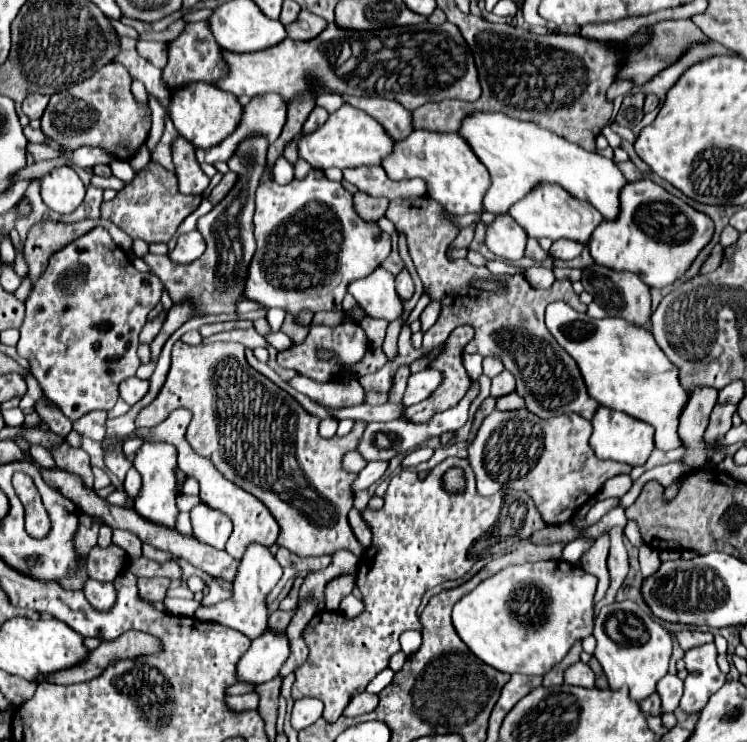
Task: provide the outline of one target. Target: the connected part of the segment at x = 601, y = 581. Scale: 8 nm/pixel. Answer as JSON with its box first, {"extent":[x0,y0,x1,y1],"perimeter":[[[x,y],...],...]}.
{"extent":[582,533,610,603],"perimeter":[[[604,533],[602,537],[596,539],[592,549],[582,557],[582,569],[586,569],[588,573],[598,577],[598,589],[594,595],[594,603],[598,603],[604,597],[604,593],[610,585],[610,577],[608,577],[608,569],[606,569],[606,557],[608,557],[608,535]]]}

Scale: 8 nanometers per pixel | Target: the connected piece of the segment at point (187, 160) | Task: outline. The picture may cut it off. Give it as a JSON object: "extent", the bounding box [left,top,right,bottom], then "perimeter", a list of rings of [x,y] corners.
{"extent":[172,135,210,195],"perimeter":[[[180,135],[172,141],[172,159],[176,165],[180,193],[184,195],[202,195],[210,185],[210,178],[200,169],[194,151],[196,149]]]}

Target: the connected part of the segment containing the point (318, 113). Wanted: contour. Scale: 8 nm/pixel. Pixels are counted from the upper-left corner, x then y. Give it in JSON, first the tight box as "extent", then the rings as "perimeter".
{"extent":[302,107,328,135],"perimeter":[[[314,107],[312,113],[310,113],[310,117],[306,119],[306,123],[302,125],[302,135],[314,133],[314,129],[318,129],[326,119],[328,119],[328,111],[322,109],[322,107]]]}

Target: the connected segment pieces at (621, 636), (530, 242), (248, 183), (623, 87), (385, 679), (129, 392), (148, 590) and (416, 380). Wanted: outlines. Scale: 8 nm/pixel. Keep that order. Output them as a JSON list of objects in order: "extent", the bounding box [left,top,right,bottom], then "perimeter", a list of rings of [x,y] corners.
[{"extent":[594,599,672,703],"perimeter":[[[630,599],[600,609],[594,621],[594,637],[598,641],[594,657],[600,661],[610,689],[620,689],[620,685],[626,685],[630,689],[630,697],[638,703],[652,695],[658,679],[668,673],[668,663],[672,657],[672,633]]]},{"extent":[524,237,548,261],"perimeter":[[[534,237],[528,238],[524,256],[542,261],[546,255],[548,253],[538,245],[538,239],[534,239]]]},{"extent":[144,137,268,317],"perimeter":[[[264,137],[246,139],[240,143],[232,159],[228,161],[230,171],[238,173],[238,183],[234,189],[204,217],[198,219],[198,231],[206,241],[204,255],[188,265],[173,263],[168,255],[148,253],[144,263],[150,267],[154,275],[164,283],[172,303],[176,305],[182,297],[194,297],[194,317],[210,315],[210,313],[234,313],[236,305],[242,299],[242,285],[246,285],[246,269],[254,257],[256,241],[252,235],[252,215],[254,215],[254,191],[262,177],[264,161],[266,161],[268,143]]]},{"extent":[608,81,632,101],"perimeter":[[[616,81],[608,89],[608,101],[614,101],[618,95],[626,95],[630,89],[632,89],[632,83],[628,83],[628,81]]]},{"extent":[366,669,394,693],"perimeter":[[[384,669],[384,671],[380,671],[380,673],[368,683],[366,691],[368,691],[368,693],[380,693],[386,685],[390,685],[392,677],[394,677],[394,671],[392,671],[392,669]]]},{"extent":[120,377,150,407],"perimeter":[[[130,377],[126,381],[122,381],[120,385],[120,397],[132,407],[136,405],[150,389],[150,381],[148,379],[138,379],[138,377]]]},{"extent":[138,579,170,603],"perimeter":[[[138,579],[138,593],[144,599],[150,599],[152,603],[156,603],[166,597],[168,585],[170,585],[170,579]]]},{"extent":[404,369,442,405],"perimeter":[[[424,369],[420,373],[410,375],[408,379],[408,387],[404,393],[404,405],[412,405],[412,403],[420,403],[422,399],[430,397],[432,391],[440,385],[442,373],[436,369]]]}]

